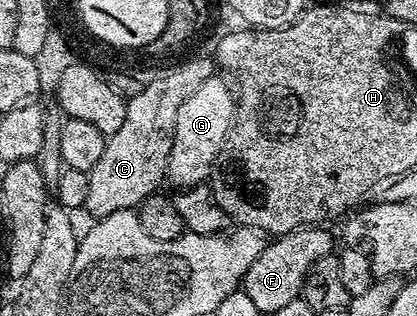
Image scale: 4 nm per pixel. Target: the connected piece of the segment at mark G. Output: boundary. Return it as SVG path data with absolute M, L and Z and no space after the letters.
M214 74L209 77L208 80L202 81L202 85L198 85L198 89L194 89L194 93L190 93L190 97L186 97L186 101L182 101L182 105L178 109L178 125L174 125L174 145L170 149L170 161L168 162L168 174L166 176L167 182L170 184L173 183L176 186L176 189L187 189L190 187L198 187L209 182L208 174L212 171L212 166L216 163L216 158L220 155L220 150L225 150L226 144L230 139L230 132L232 129L232 124L236 118L236 105L238 102L237 96L234 94L233 88L230 86L228 88L228 83L221 77L219 74Z

